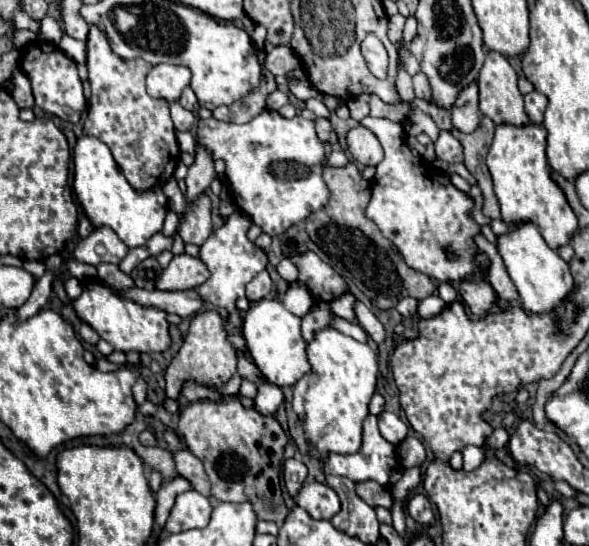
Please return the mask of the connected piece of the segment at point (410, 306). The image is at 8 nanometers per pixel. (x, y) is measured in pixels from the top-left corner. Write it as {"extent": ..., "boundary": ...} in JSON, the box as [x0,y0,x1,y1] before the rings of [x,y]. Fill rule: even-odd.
{"extent":[396,298,418,318],"boundary":[[[402,298],[402,300],[398,302],[396,310],[398,310],[404,318],[408,318],[408,316],[416,314],[416,310],[418,310],[418,300],[416,300],[416,298]]]}

